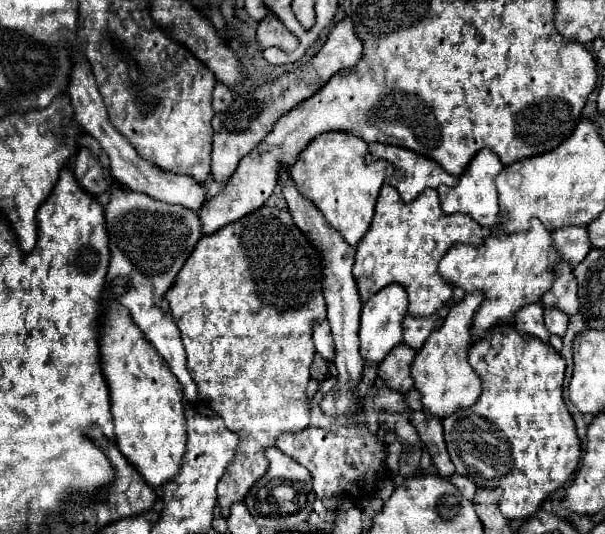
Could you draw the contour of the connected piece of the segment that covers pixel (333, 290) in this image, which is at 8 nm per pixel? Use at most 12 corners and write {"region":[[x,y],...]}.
{"region":[[279,184],[295,226],[325,258],[323,296],[337,374],[325,416],[363,408],[357,346],[363,302],[351,274],[355,248],[297,192]]}

